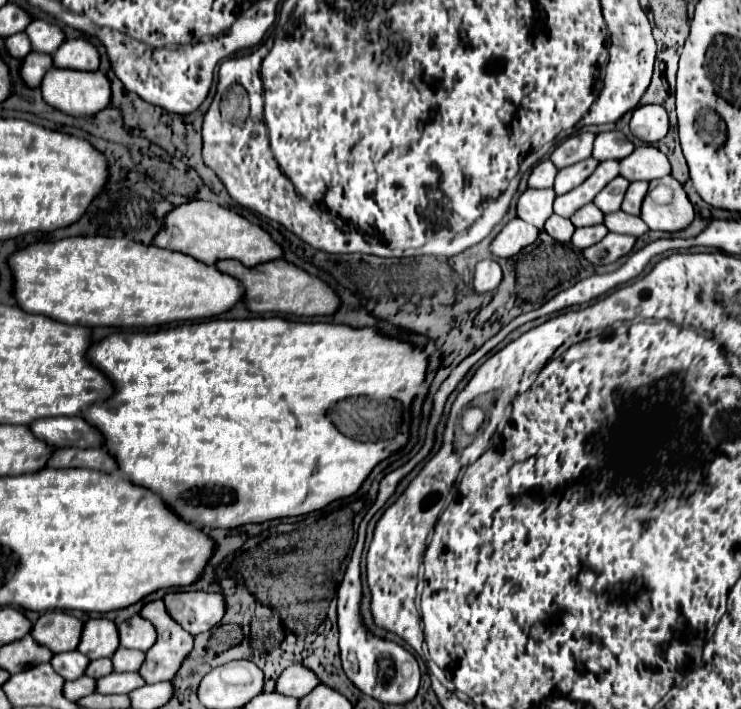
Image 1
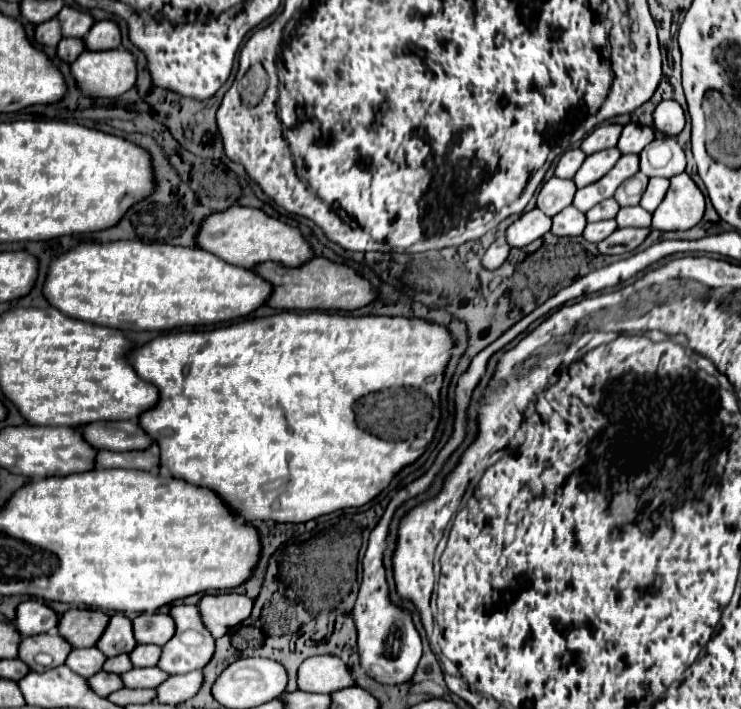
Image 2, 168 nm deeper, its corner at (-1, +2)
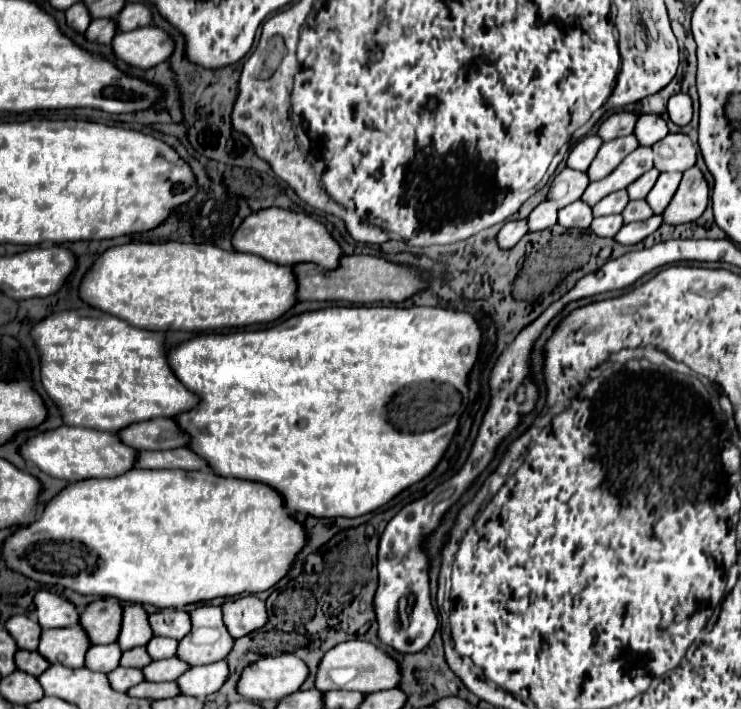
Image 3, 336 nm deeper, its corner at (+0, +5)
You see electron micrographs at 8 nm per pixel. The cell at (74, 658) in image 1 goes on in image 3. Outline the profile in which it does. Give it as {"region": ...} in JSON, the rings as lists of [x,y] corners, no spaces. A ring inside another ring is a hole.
{"region":[[[117,644],[107,646],[89,646],[89,652],[85,654],[85,668],[93,672],[111,672],[119,666],[121,650]]]}

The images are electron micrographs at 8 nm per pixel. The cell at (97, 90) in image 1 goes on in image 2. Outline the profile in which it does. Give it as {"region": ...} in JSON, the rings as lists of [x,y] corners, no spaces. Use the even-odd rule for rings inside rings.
{"region":[[[128,49],[84,51],[74,63],[72,73],[90,97],[118,97],[136,83],[136,57]]]}

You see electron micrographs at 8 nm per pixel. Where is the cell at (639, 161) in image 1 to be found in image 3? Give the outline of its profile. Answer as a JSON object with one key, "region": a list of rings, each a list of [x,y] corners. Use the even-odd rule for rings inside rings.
{"region":[[[667,134],[669,142],[655,144],[653,166],[659,172],[685,172],[695,164],[695,148],[689,136],[685,134]]]}

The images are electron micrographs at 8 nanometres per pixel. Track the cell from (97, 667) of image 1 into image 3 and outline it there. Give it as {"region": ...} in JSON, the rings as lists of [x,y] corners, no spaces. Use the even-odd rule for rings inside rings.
{"region":[[[143,646],[133,648],[133,650],[125,650],[121,656],[121,666],[125,666],[125,668],[143,668],[149,662],[151,662],[151,658]]]}

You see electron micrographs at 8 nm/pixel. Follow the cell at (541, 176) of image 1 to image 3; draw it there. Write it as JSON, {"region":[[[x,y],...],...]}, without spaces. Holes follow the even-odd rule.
{"region":[[[595,134],[585,136],[585,138],[583,138],[581,142],[577,142],[575,148],[571,150],[571,154],[569,154],[569,158],[567,158],[567,166],[573,168],[573,170],[585,172],[585,170],[589,168],[591,160],[595,158],[595,154],[597,154],[597,150],[599,150],[601,144],[603,144],[601,138],[595,136]]]}

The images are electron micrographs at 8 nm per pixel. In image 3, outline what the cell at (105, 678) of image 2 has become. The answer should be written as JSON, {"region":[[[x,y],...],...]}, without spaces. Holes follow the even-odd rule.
{"region":[[[117,668],[113,672],[107,672],[109,676],[109,684],[113,684],[113,688],[117,688],[117,692],[127,692],[131,686],[143,682],[143,674],[137,668]]]}

